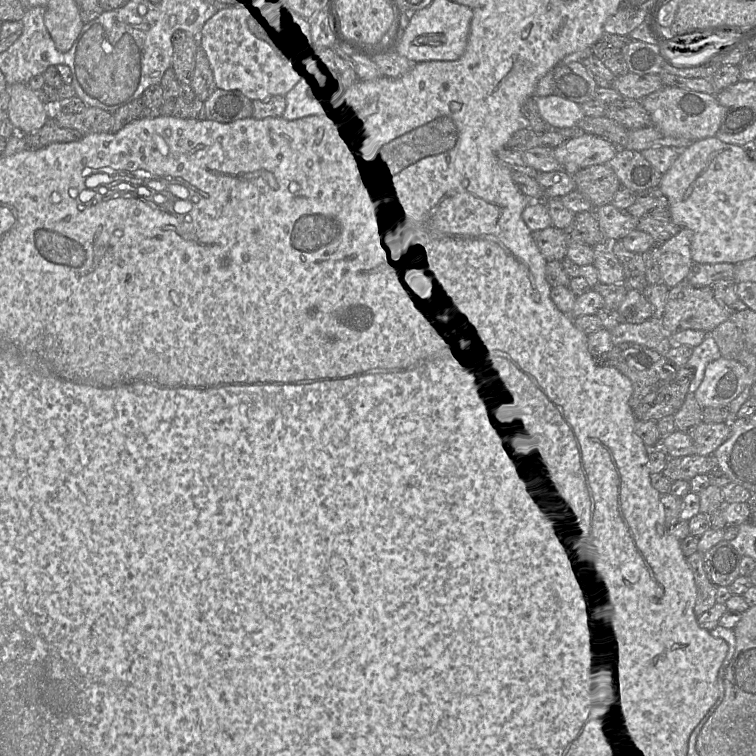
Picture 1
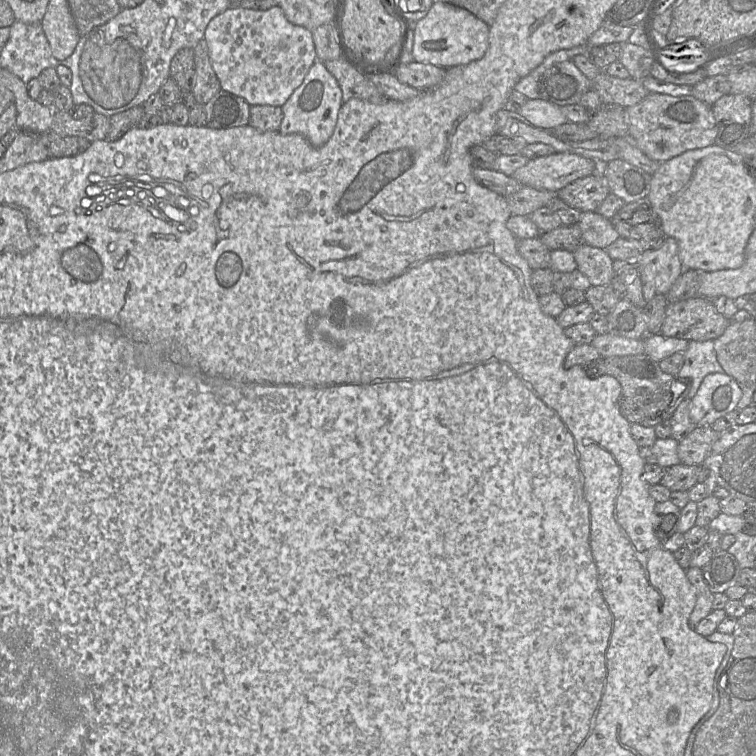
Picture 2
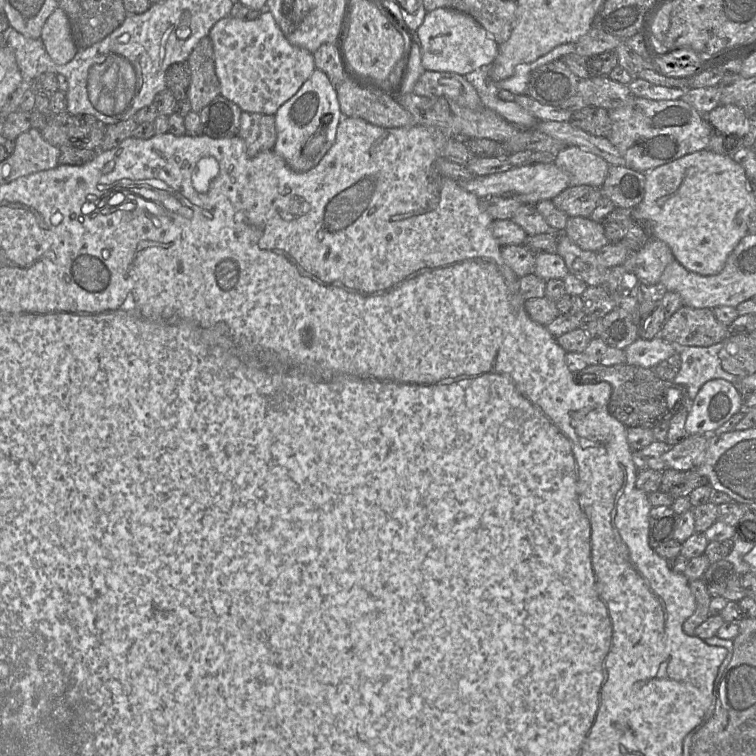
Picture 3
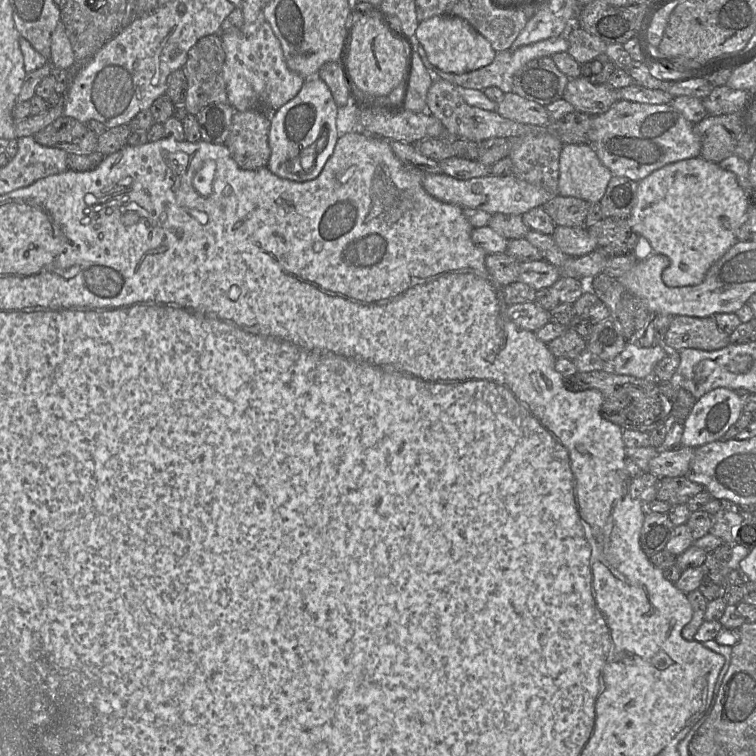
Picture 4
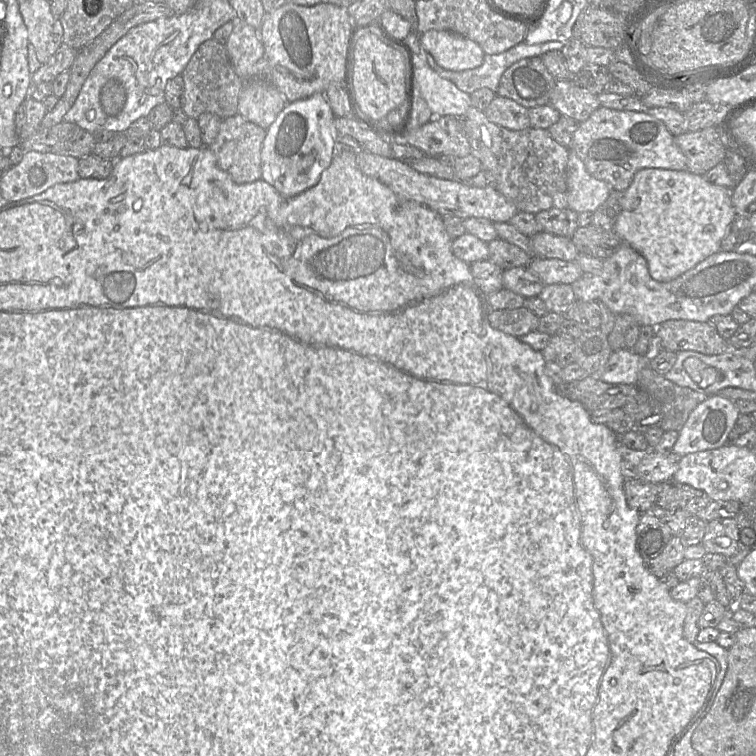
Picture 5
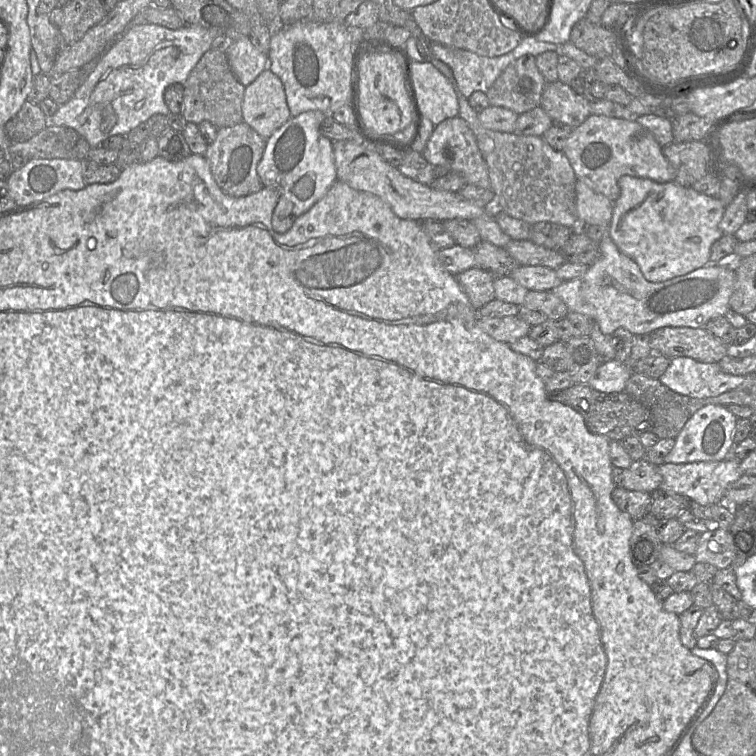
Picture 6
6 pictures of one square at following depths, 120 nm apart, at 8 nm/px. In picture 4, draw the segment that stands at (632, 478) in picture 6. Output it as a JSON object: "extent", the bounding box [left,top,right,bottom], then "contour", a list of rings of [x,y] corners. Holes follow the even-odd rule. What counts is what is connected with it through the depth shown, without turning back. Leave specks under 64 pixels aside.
{"extent":[647,446,695,478],"contour":[[[681,446],[676,450],[659,450],[648,464],[647,472],[658,478],[685,476],[689,471],[695,448]]]}

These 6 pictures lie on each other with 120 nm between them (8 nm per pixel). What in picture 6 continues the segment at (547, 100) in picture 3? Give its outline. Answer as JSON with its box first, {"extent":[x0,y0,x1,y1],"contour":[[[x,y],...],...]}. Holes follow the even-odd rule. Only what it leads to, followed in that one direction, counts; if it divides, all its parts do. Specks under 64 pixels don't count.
{"extent":[486,54,547,115],"contour":[[[526,54],[510,63],[486,92],[492,106],[504,107],[520,115],[541,104],[547,82],[536,65],[535,56]]]}

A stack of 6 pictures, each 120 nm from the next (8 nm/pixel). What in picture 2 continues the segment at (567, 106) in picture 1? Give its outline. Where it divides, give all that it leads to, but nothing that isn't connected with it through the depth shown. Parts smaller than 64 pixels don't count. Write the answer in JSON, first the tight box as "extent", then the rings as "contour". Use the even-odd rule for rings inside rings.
{"extent":[517,99,568,129],"contour":[[[528,99],[517,111],[530,124],[545,129],[568,122],[561,110],[561,106],[543,99]]]}

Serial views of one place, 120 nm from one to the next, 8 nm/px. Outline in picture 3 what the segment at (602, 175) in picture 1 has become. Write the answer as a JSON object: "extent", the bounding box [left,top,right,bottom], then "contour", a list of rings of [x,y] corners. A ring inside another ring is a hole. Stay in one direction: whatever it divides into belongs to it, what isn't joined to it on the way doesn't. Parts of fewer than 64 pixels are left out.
{"extent":[552,185,602,217],"contour":[[[579,185],[566,188],[552,202],[569,217],[590,217],[602,197],[601,188]]]}

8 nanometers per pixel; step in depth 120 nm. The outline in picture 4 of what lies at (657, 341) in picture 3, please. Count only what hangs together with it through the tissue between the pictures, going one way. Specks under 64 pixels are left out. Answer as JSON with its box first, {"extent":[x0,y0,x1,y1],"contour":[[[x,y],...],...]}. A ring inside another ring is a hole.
{"extent":[607,341,679,378],"contour":[[[629,341],[627,343],[625,349],[610,364],[608,364],[607,368],[609,368],[614,373],[620,374],[620,375],[629,375],[629,376],[634,376],[637,378],[651,378],[651,377],[654,377],[654,368],[657,365],[657,363],[660,362],[669,352],[679,352],[679,351],[669,351],[663,344],[656,344],[656,345],[651,346],[651,347],[641,347],[635,341]]]}

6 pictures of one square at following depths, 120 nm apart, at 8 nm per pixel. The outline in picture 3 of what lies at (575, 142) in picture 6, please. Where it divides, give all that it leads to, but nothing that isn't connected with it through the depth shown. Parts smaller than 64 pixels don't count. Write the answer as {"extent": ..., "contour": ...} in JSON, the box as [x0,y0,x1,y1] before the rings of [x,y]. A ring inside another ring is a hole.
{"extent":[607,97,711,173],"contour":[[[632,97],[609,111],[611,131],[607,138],[618,149],[627,167],[646,173],[687,154],[708,149],[711,127],[706,116],[682,99],[651,100]]]}

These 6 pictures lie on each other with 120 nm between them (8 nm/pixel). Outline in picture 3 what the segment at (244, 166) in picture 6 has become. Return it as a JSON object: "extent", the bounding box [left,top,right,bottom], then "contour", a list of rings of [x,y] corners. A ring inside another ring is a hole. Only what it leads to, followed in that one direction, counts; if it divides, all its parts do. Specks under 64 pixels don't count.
{"extent":[238,111,277,157],"contour":[[[242,111],[238,136],[243,139],[247,154],[250,157],[254,157],[262,152],[271,151],[275,146],[277,137],[275,115]]]}

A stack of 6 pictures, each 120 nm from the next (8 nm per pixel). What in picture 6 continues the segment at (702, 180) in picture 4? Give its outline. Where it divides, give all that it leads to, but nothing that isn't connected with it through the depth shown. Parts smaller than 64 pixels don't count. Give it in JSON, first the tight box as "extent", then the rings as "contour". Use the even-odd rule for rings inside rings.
{"extent":[610,175,726,282],"contour":[[[623,175],[618,185],[620,196],[613,205],[610,237],[623,254],[638,264],[646,280],[663,282],[710,264],[711,247],[723,235],[719,224],[726,208],[717,197],[701,194],[675,181],[658,183],[629,175]]]}

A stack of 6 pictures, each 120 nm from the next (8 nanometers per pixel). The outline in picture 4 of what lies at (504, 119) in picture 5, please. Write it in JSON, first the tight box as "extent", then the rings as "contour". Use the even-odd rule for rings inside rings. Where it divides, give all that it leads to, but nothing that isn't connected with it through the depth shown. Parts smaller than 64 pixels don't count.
{"extent":[496,93,550,125],"contour":[[[505,93],[498,103],[496,112],[504,118],[528,125],[547,125],[550,117],[545,106],[519,96],[516,93]]]}

